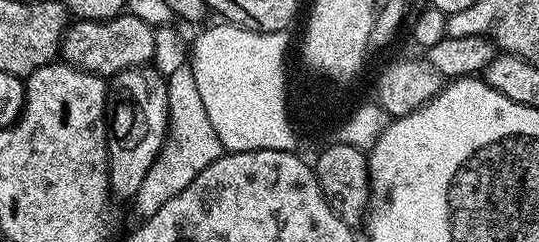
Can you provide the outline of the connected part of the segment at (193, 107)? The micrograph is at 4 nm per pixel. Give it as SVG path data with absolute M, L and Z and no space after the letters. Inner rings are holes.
M190 64L178 67L169 78L168 83L168 111L169 131L166 134L166 145L161 149L151 170L140 184L139 191L131 198L133 211L138 220L145 220L155 215L164 203L179 195L183 188L191 183L204 167L209 166L215 159L221 157L225 151L221 140L215 134L211 121L207 118L207 109L200 98L199 87L196 86L195 75Z

